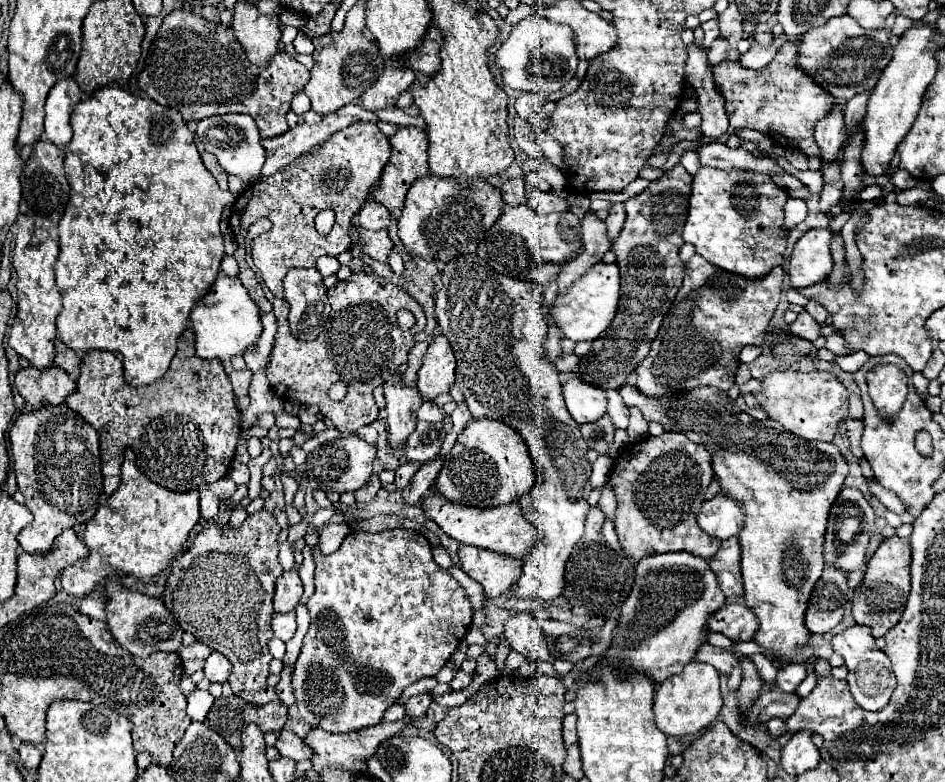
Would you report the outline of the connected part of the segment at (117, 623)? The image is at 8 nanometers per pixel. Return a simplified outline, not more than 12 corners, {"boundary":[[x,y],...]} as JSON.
{"boundary":[[106,588],[112,636],[138,658],[178,652],[184,630],[160,598]]}

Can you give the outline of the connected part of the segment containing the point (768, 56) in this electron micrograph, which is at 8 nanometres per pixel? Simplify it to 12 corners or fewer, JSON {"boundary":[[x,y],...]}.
{"boundary":[[774,43],[764,47],[752,44],[741,55],[745,68],[760,70],[774,59]]}

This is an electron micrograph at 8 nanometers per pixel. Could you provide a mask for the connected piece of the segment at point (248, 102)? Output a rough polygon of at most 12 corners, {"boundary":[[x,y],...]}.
{"boundary":[[174,10],[138,84],[186,122],[288,132],[308,68],[246,60],[230,26]]}

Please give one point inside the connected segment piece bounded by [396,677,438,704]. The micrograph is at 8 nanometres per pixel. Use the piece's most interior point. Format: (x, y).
(425, 685)

